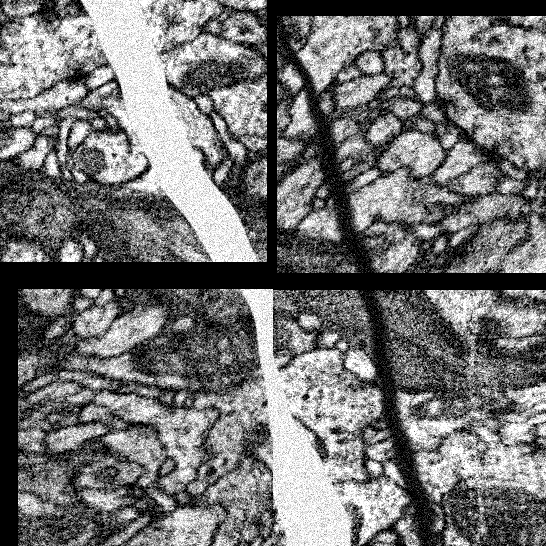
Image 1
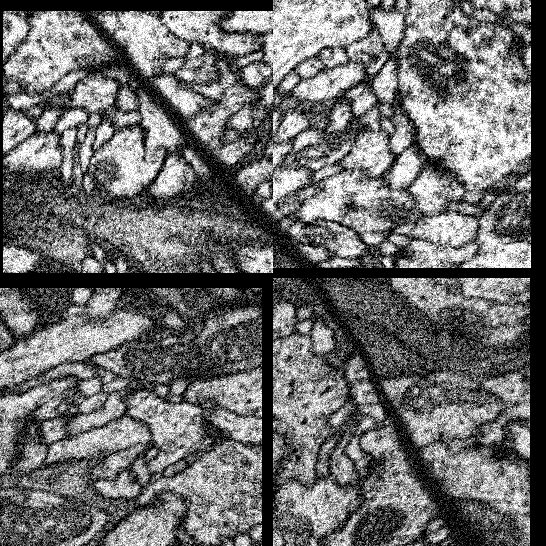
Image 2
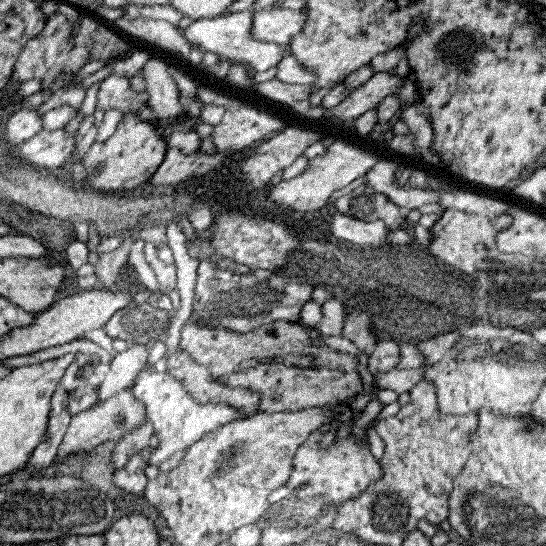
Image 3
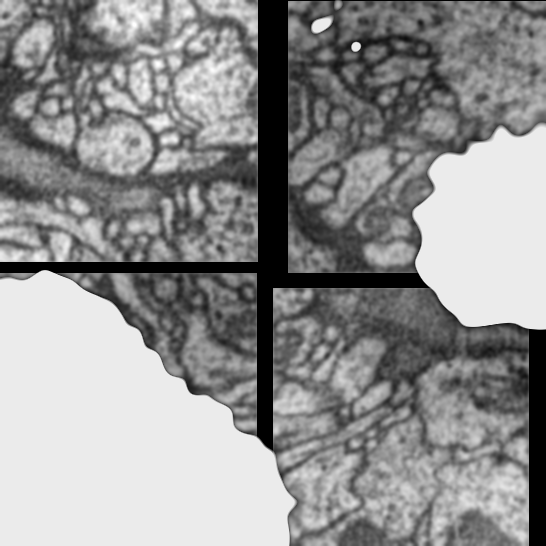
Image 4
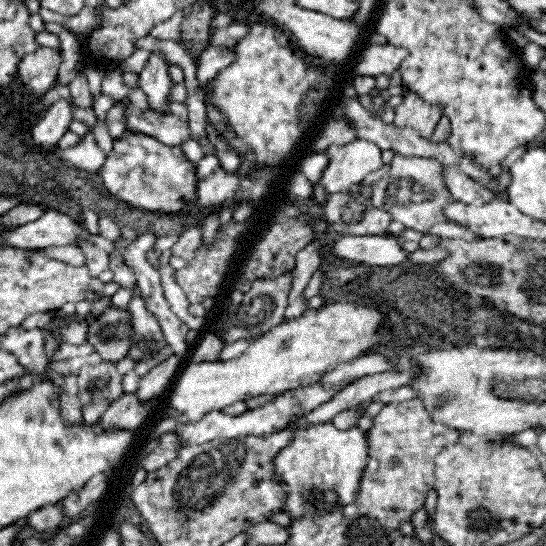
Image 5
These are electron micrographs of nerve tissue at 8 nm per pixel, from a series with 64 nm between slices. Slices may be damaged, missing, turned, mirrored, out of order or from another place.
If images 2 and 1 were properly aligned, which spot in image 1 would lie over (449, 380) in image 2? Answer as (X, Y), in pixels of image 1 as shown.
(478, 390)

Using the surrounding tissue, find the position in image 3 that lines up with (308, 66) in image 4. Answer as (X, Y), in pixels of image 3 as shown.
(294, 92)

